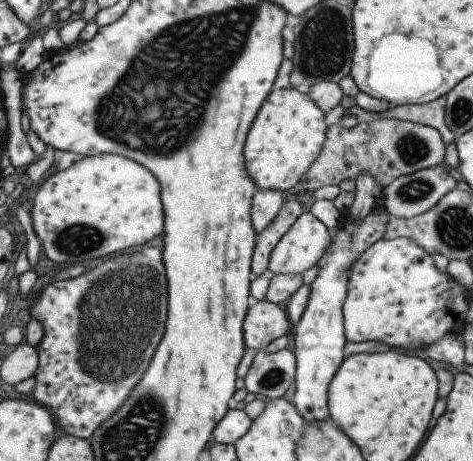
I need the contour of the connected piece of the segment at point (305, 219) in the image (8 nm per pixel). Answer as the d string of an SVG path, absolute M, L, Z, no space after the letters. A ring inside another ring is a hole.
M310 211L301 213L269 252L267 274L302 274L316 265L331 239Z

